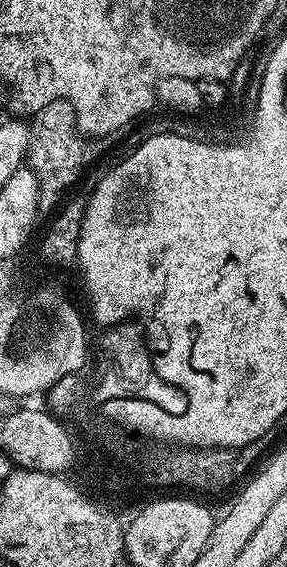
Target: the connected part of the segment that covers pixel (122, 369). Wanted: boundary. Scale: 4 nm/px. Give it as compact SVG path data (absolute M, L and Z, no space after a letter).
M132 320L120 322L102 332L100 352L106 366L96 384L88 392L88 400L92 405L104 406L112 399L138 399L156 404L158 408L172 415L183 415L187 410L187 396L176 385L170 385L155 372L150 350L146 346L145 333L138 323Z

